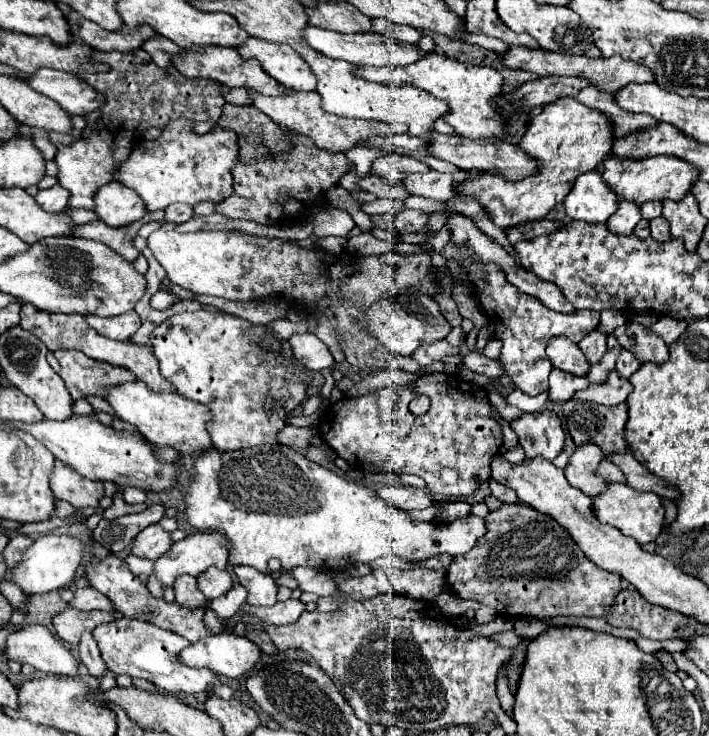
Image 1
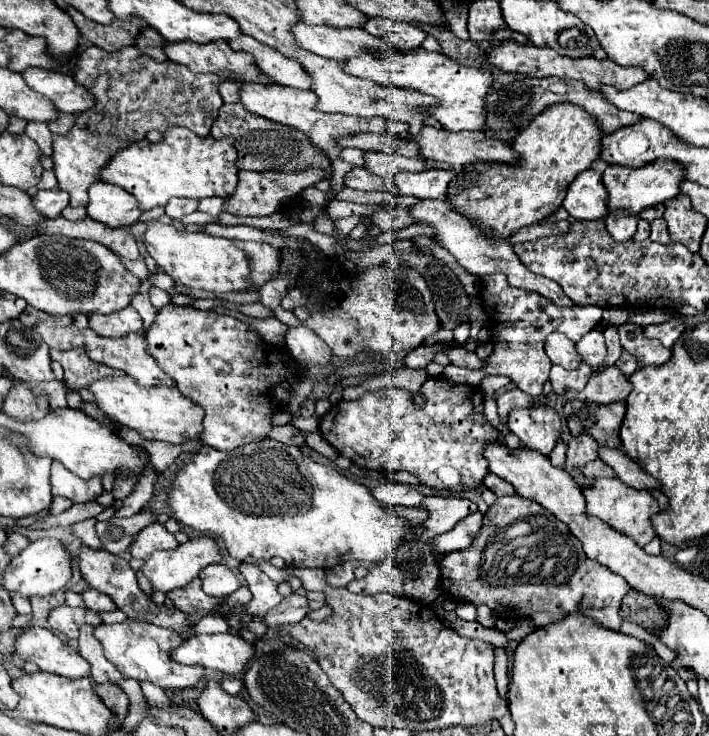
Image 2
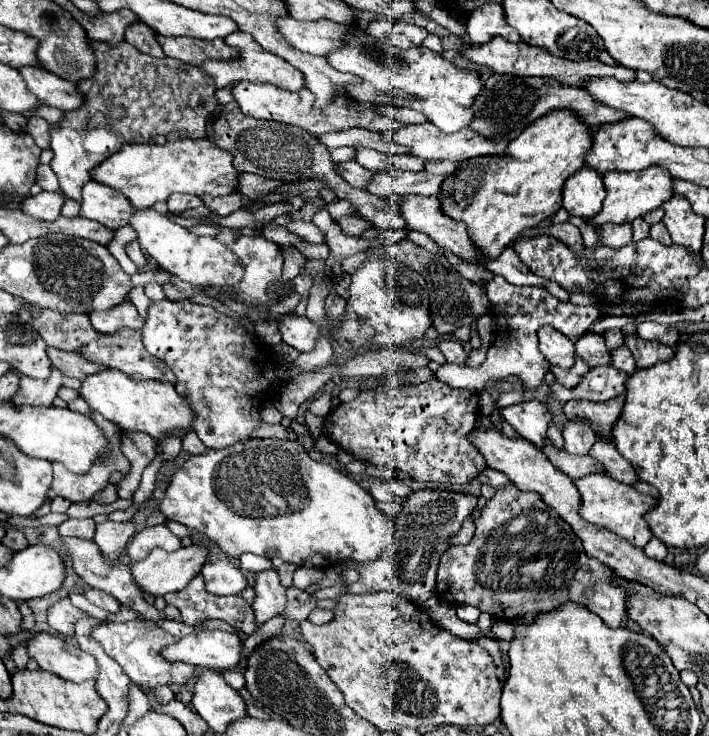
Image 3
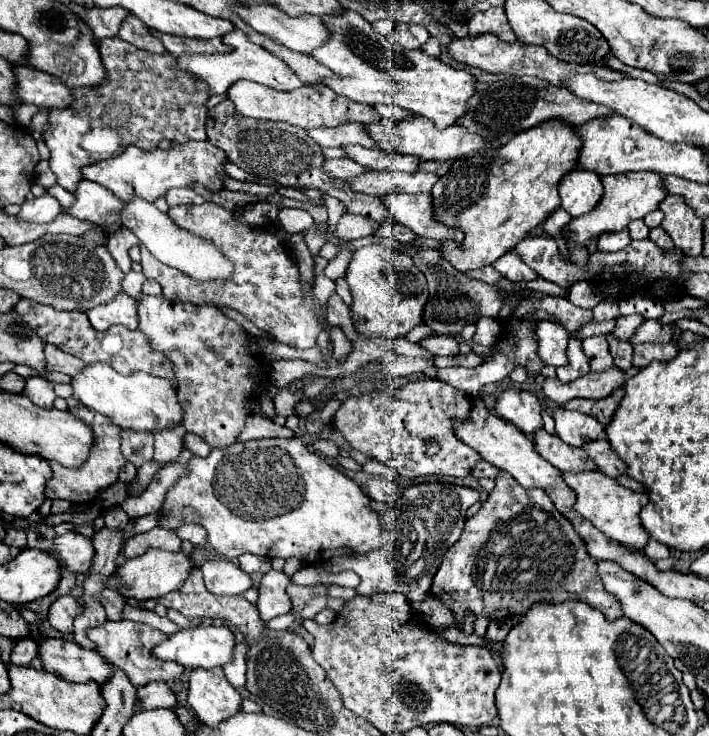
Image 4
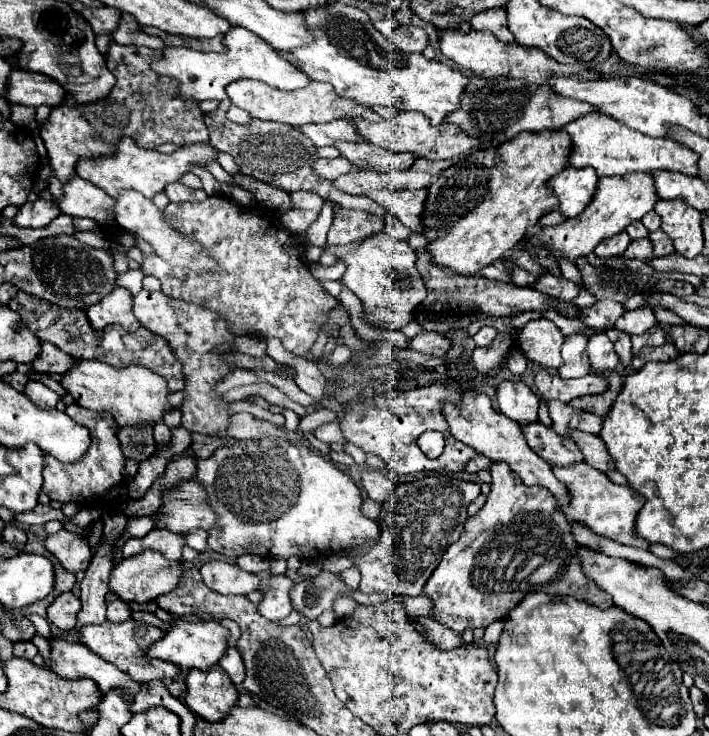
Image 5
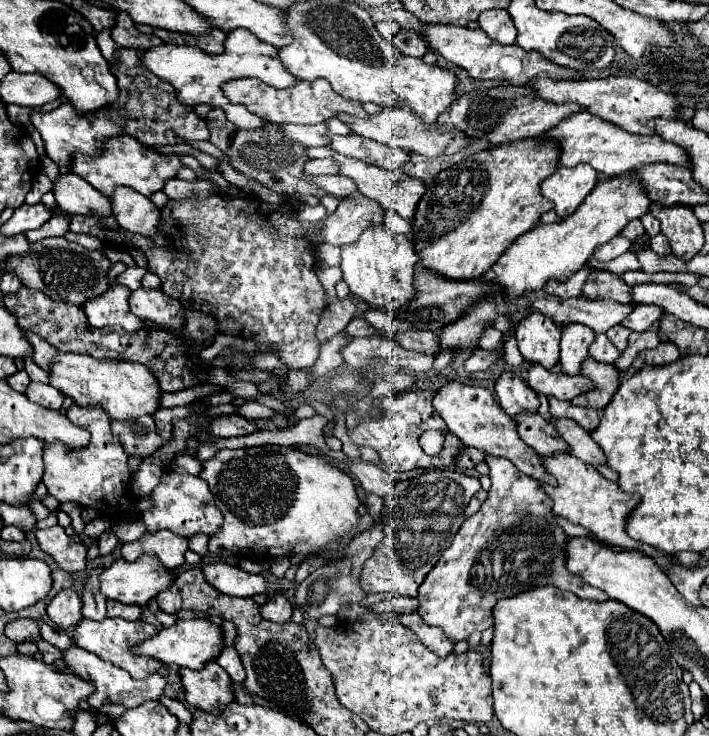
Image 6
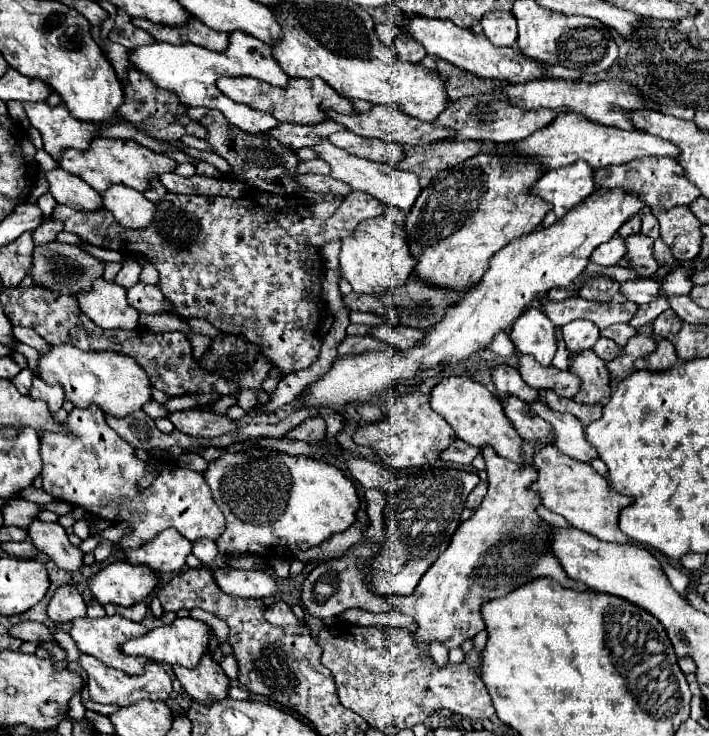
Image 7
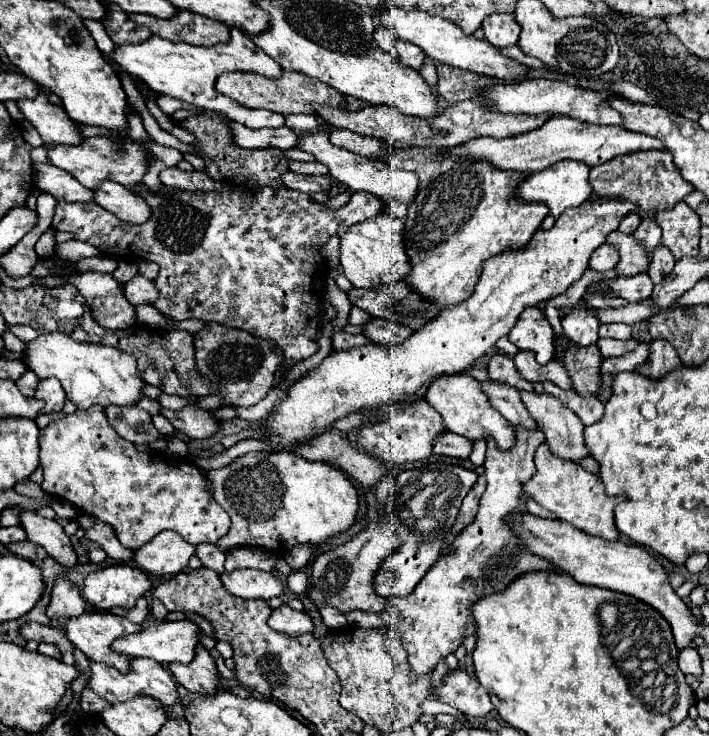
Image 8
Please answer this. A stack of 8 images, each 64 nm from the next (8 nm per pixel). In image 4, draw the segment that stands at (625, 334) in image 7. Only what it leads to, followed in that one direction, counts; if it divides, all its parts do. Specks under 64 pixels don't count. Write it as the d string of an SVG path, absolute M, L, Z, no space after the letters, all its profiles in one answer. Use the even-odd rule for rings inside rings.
M608 334L608 344L614 356L614 364L620 370L630 370L632 368L632 344L628 340L618 340L614 334Z

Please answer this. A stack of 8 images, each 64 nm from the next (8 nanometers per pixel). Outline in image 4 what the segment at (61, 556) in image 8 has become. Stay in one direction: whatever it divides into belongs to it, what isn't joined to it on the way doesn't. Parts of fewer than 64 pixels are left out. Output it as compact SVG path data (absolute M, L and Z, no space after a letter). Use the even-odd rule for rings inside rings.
M64 534L54 538L54 548L66 562L66 568L74 574L88 574L94 558L94 548L90 538L84 538L80 534Z

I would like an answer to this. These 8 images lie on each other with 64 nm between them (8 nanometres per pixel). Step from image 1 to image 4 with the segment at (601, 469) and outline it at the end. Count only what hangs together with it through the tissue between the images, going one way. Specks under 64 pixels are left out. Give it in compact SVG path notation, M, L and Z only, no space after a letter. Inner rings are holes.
M538 430L532 436L534 450L546 458L552 466L566 472L580 472L580 470L596 470L592 460L588 460L588 454L582 448L570 446L562 442L556 434L548 434L546 430Z

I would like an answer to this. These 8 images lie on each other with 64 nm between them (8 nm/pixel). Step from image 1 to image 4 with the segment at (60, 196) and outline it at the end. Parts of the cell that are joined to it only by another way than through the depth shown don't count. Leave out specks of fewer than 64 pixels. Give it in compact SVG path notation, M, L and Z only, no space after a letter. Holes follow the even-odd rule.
M44 194L40 198L26 200L16 218L22 222L32 222L32 224L48 224L60 212L62 212L62 206L58 204L58 200L52 198L50 194Z

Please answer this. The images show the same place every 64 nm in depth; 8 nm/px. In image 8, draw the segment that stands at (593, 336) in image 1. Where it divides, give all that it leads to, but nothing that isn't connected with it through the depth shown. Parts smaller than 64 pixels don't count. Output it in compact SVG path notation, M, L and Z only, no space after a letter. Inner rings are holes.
M600 338L596 342L600 346L600 352L604 358L608 356L622 356L624 352L630 352L634 350L640 342L636 338L630 338L630 340L614 340L614 338Z

